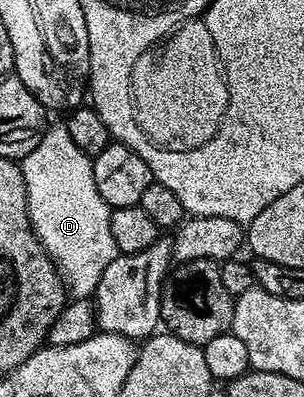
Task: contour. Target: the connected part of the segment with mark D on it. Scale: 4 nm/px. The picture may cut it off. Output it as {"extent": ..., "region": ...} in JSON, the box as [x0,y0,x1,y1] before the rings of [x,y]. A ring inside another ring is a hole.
{"extent":[19,125,119,298],"region":[[[50,125],[39,144],[27,157],[20,159],[19,165],[25,181],[29,222],[33,225],[34,234],[41,241],[41,247],[53,259],[62,279],[71,287],[72,297],[89,298],[97,289],[99,276],[103,276],[103,268],[107,268],[107,264],[111,264],[111,260],[115,260],[119,253],[115,236],[111,236],[111,208],[105,203],[103,196],[99,196],[99,188],[95,188],[90,155],[81,151],[75,140],[71,140],[68,125]]]}

